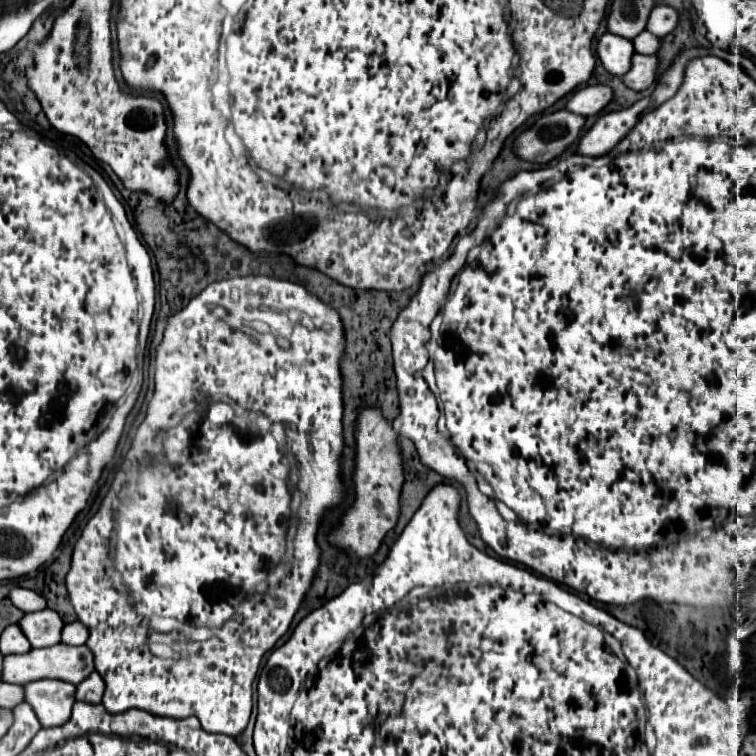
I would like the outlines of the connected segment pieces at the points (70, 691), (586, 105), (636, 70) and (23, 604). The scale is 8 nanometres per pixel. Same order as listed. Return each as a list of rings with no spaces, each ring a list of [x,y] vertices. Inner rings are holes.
[[[31,681],[25,685],[25,701],[33,707],[43,727],[59,727],[71,717],[75,689],[75,685],[65,681]]]
[[[587,85],[571,97],[567,109],[589,117],[603,111],[611,101],[613,101],[613,89],[609,85]]]
[[[635,53],[631,73],[625,73],[623,81],[625,81],[627,87],[631,87],[635,91],[643,91],[643,89],[647,89],[655,83],[657,67],[659,67],[657,55],[639,55],[639,53]]]
[[[13,587],[9,599],[13,601],[13,605],[17,609],[21,609],[23,613],[31,613],[31,611],[43,611],[47,609],[47,601],[45,597],[41,597],[39,593],[31,591],[31,589],[23,589],[23,587]]]

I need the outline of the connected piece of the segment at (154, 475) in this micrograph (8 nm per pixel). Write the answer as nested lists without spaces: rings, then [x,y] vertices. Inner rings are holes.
[[[251,275],[213,283],[183,311],[169,319],[165,337],[157,349],[155,393],[146,417],[136,431],[131,448],[103,504],[76,542],[65,579],[77,617],[87,623],[91,631],[87,647],[93,651],[95,669],[107,685],[103,705],[109,713],[121,713],[137,707],[153,715],[175,719],[195,715],[205,731],[231,737],[237,737],[247,727],[253,709],[253,681],[259,663],[263,655],[275,647],[277,639],[287,633],[291,619],[317,573],[319,547],[315,535],[319,519],[329,507],[343,499],[343,485],[339,477],[339,461],[343,451],[343,395],[339,361],[343,347],[343,325],[335,309],[319,301],[301,285],[271,277]],[[233,299],[243,307],[265,307],[277,313],[299,311],[305,321],[283,333],[269,333],[270,326],[262,321],[250,324],[257,333],[249,333],[249,329],[235,331],[223,317],[223,313],[233,311]],[[277,335],[289,341],[289,349],[277,345]],[[229,401],[255,413],[263,413],[271,423],[285,425],[287,439],[291,439],[285,441],[285,447],[297,461],[301,505],[297,509],[298,523],[291,543],[293,553],[288,558],[290,573],[286,577],[283,577],[283,571],[269,571],[267,574],[267,563],[281,563],[285,555],[287,525],[283,521],[289,519],[291,501],[287,491],[289,467],[285,463],[283,449],[271,433],[259,431],[247,417],[239,417]],[[200,406],[201,419],[205,417],[203,423],[209,423],[209,429],[205,425],[207,435],[201,437],[199,447],[189,447],[189,441],[197,433],[197,425],[191,423],[195,417],[185,423],[187,429],[181,427],[177,433],[171,429],[173,425],[169,425],[169,419],[171,415],[180,413],[180,408],[197,410]],[[233,617],[242,618],[242,623],[238,642],[231,645],[225,645],[217,637],[203,642],[192,641],[192,630],[185,633],[164,625],[164,619],[171,618],[183,623],[186,630],[189,627],[187,623],[190,623],[190,628],[201,623],[221,627]],[[153,618],[157,618],[157,629],[150,627]],[[154,641],[169,645],[177,653],[187,651],[189,655],[185,659],[159,659],[149,651],[148,646]]]

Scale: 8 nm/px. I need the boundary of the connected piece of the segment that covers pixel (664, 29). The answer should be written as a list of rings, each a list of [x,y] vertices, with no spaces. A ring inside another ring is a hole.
[[[657,5],[651,11],[649,23],[647,23],[647,31],[651,31],[657,37],[665,37],[677,27],[677,23],[679,23],[679,15],[677,15],[677,11],[673,7]]]

